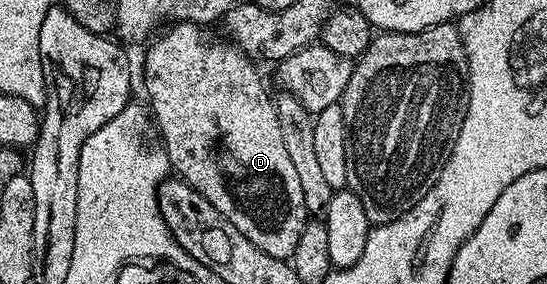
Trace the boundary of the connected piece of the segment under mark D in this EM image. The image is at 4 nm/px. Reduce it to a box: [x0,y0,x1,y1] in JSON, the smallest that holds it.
[143,22,309,260]

